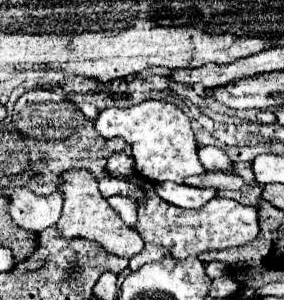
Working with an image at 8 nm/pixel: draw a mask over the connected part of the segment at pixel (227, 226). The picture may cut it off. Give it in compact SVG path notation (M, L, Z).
M145 182L141 190L145 192L145 196L137 200L138 220L134 228L144 241L144 248L129 260L131 270L139 270L143 264L159 260L165 254L183 260L189 256L199 256L201 252L209 250L245 246L253 242L259 234L257 208L241 206L235 200L215 196L199 210L181 210L179 206L169 206L169 202L157 198L151 182Z

